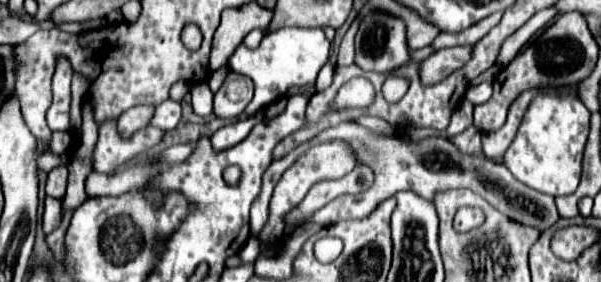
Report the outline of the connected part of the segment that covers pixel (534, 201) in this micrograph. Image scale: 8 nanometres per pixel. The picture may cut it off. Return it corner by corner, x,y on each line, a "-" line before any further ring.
361,116
355,122
357,124
341,122
333,128
327,128
321,132
321,138
325,138
325,140
339,138
339,140
349,142
357,152
357,160
369,162
369,166
373,166
375,184
365,194
341,196
337,200
329,202
327,206
323,206
321,210
317,210
311,216
313,224
331,226
333,222
339,222
339,220
351,220
351,218
355,220
355,218
369,216
371,210
375,210
381,202
385,202
387,198
391,198
403,190
411,190
433,204
437,194
449,192
449,190
461,190
461,188
467,188
467,190
479,194
495,210
499,210
513,222
537,228
541,232
555,226
559,220
559,212
557,212
553,196
541,194
537,190
529,190
525,184
517,182
509,174
509,170
505,170
505,166
501,166
501,164
489,162
487,158
473,158
469,154
463,154
449,140
441,140
441,138
429,138
429,142
419,142
419,146
405,146
405,142
397,142
397,136
387,138
387,134
395,134
395,126
391,126
387,120
383,120
379,116

